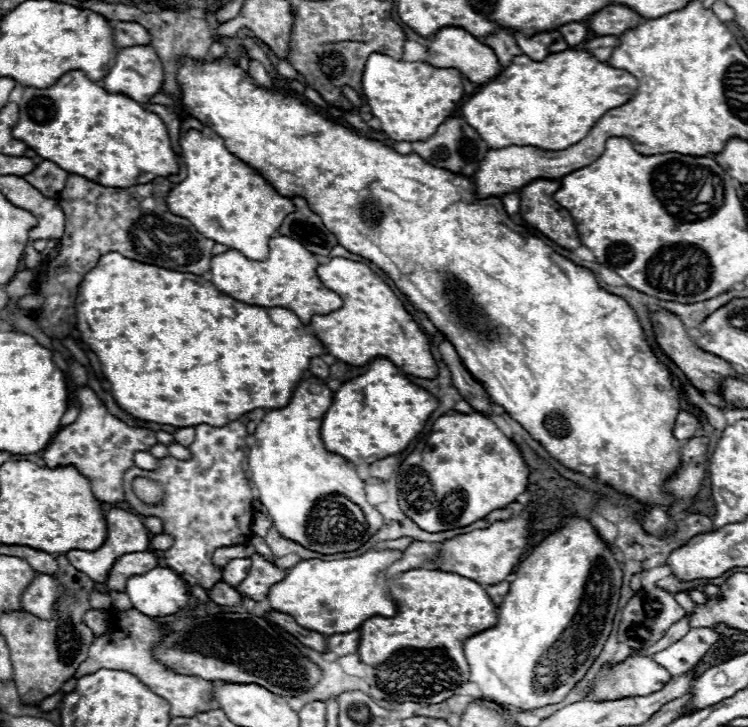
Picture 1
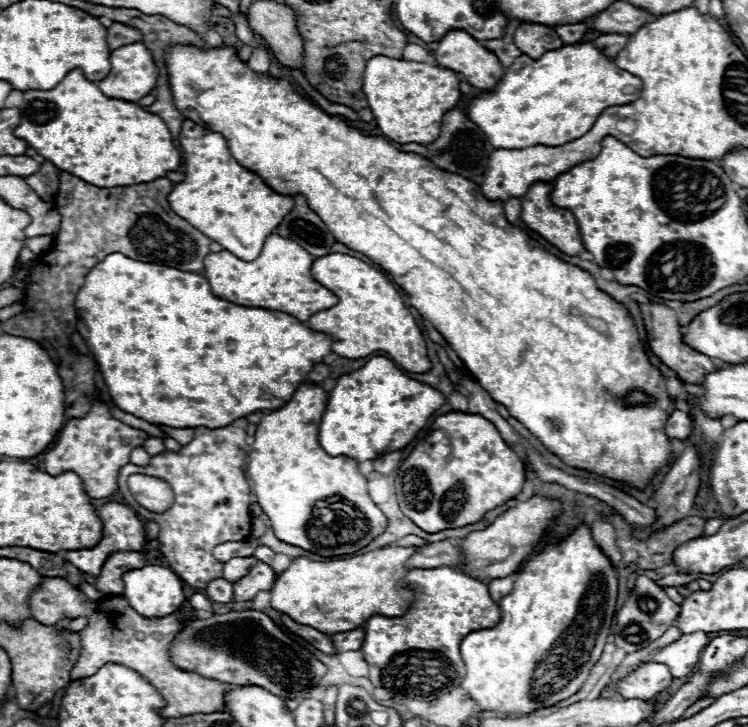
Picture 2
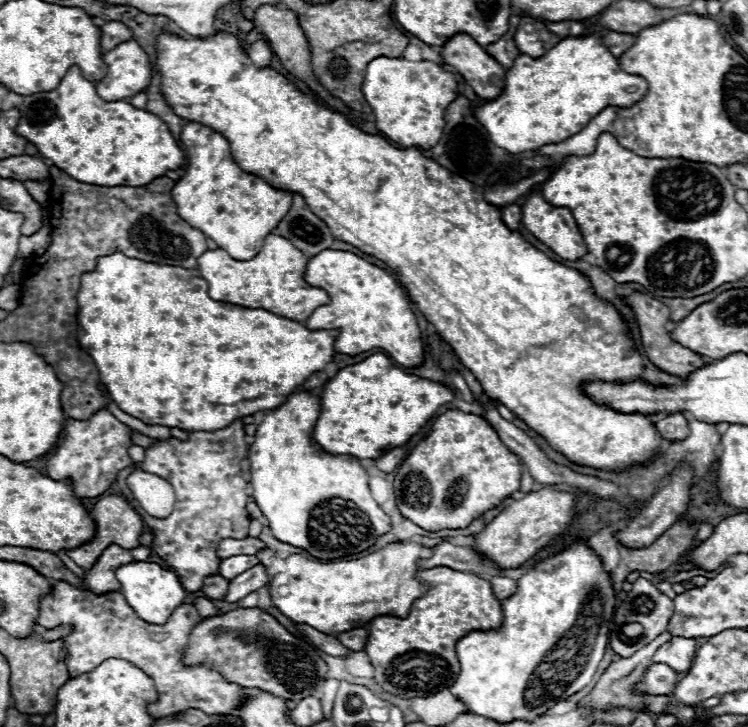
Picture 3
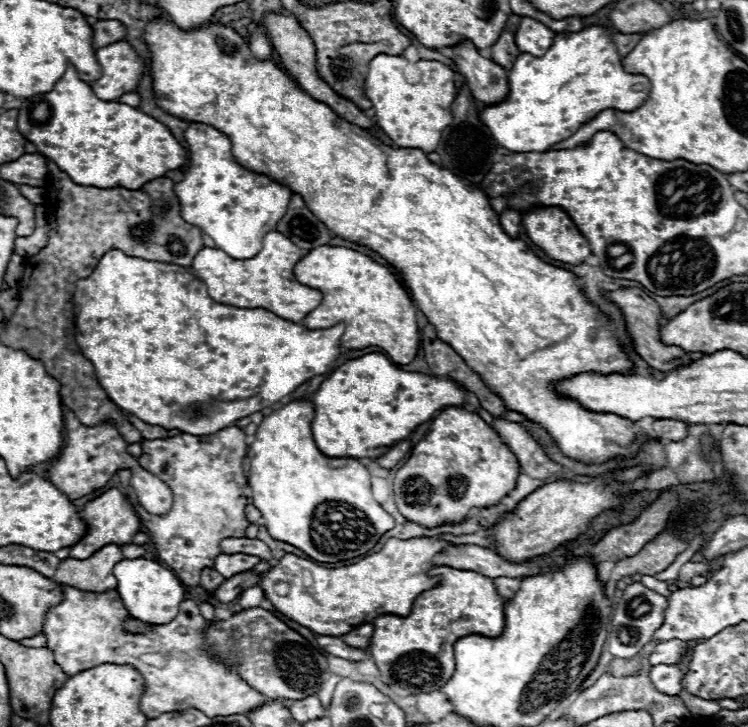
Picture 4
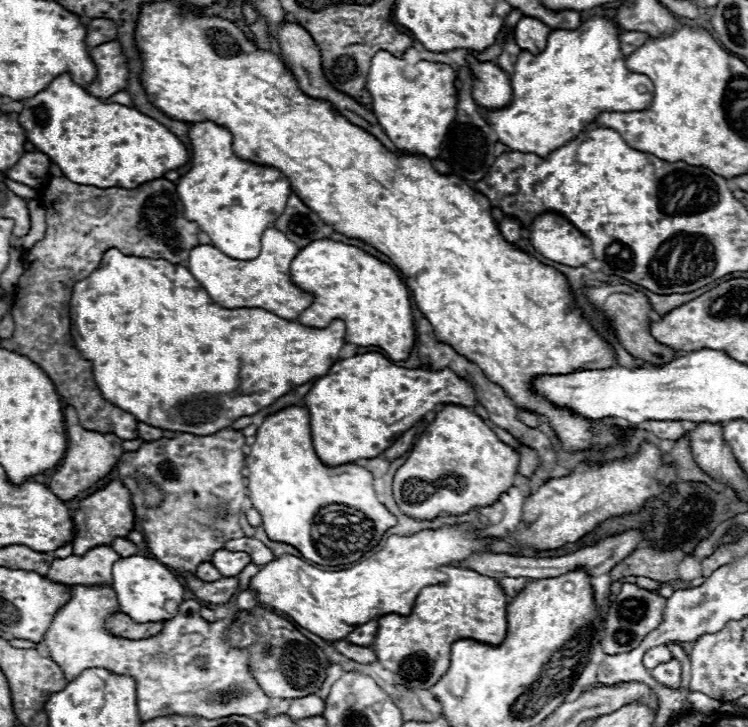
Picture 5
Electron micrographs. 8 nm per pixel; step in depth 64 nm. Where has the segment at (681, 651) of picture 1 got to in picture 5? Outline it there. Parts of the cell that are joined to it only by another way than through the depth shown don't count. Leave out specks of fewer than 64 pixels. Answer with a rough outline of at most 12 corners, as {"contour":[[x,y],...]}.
{"contour":[[666,644],[654,646],[644,654],[648,670],[672,660]]}

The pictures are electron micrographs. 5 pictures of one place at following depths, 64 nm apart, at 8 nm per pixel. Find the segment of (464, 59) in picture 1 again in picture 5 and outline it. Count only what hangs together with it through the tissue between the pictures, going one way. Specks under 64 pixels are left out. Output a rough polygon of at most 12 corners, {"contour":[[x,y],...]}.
{"contour":[[466,56],[472,98],[486,108],[512,100],[510,76],[492,62]]}

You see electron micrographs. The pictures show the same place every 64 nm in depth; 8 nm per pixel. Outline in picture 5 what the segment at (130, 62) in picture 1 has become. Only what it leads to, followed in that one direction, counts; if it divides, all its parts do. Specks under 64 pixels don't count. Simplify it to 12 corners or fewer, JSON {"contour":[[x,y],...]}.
{"contour":[[118,42],[90,52],[96,98],[128,88],[128,56]]}

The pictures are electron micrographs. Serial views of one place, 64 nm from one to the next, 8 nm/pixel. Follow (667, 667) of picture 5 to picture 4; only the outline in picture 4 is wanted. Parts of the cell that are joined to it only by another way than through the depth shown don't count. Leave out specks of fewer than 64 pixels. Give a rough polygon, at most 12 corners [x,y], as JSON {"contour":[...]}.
{"contour":[[680,666],[650,668],[650,682],[668,696],[680,692]]}

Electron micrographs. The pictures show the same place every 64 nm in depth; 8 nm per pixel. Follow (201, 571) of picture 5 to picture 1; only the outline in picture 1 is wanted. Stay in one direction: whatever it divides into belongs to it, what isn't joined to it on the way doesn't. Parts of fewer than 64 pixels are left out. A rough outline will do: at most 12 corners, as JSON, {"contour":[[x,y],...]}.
{"contour":[[226,582],[210,588],[210,600],[232,608],[242,602],[238,590]]}

